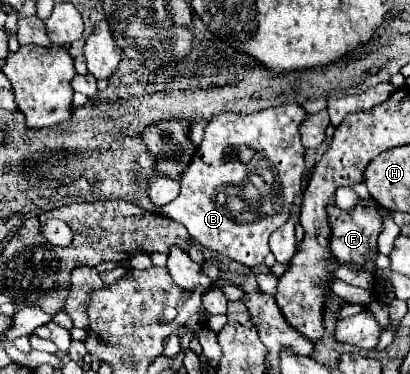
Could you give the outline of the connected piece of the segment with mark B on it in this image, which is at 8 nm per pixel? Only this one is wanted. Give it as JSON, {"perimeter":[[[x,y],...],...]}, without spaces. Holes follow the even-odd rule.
{"perimeter":[[[280,105],[274,109],[266,109],[250,115],[236,113],[220,113],[216,115],[208,127],[204,141],[200,143],[190,167],[182,173],[182,189],[180,195],[162,207],[162,215],[182,223],[190,237],[198,241],[202,247],[212,249],[228,259],[240,261],[246,267],[262,265],[264,257],[270,253],[268,239],[270,235],[282,227],[282,223],[290,217],[290,207],[294,205],[296,195],[302,191],[302,175],[304,175],[304,145],[300,141],[300,125],[306,121],[308,111],[300,105]],[[222,173],[248,173],[238,185],[222,185]]]}

